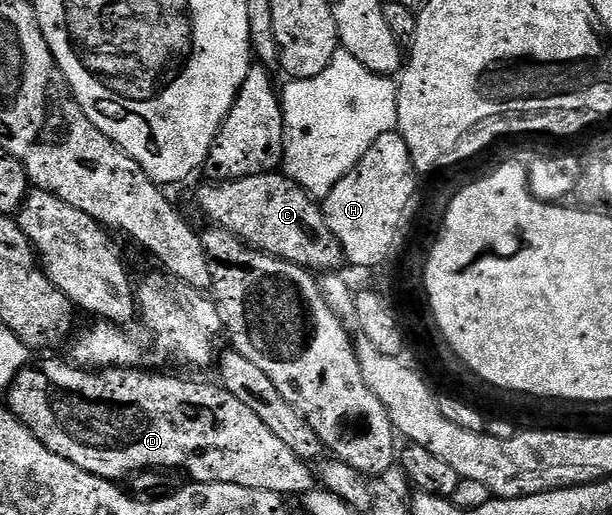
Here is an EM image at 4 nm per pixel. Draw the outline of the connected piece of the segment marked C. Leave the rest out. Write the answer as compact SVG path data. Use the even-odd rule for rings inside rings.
M282 171L258 173L245 179L203 185L195 193L199 209L212 226L237 235L247 245L292 261L312 271L339 271L345 265L341 243L329 231L320 202Z

